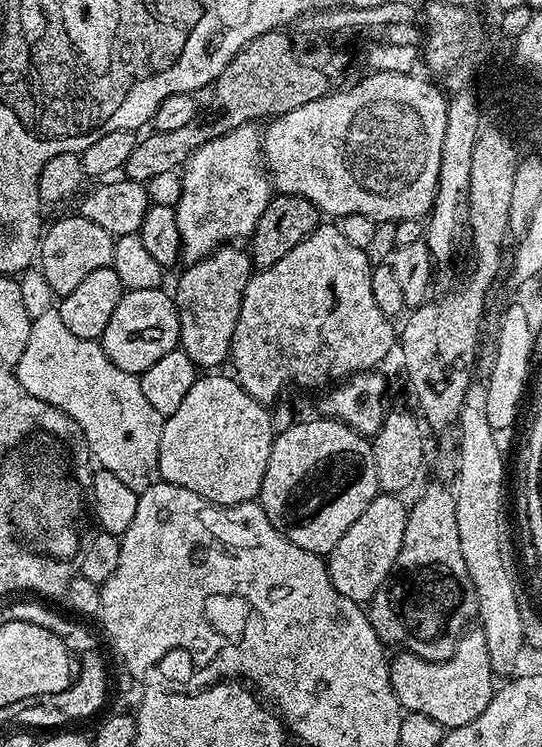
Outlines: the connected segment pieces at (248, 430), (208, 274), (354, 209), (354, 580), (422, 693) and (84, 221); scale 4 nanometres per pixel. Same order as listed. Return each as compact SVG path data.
M201 375L190 386L182 406L164 421L160 439L160 467L158 476L165 484L182 486L212 504L231 506L255 501L260 495L262 478L266 474L266 462L270 462L272 449L272 416L269 409L255 400L240 386L240 381L228 376Z
M231 244L217 248L206 259L185 269L173 295L179 314L179 347L198 368L212 370L215 369L212 367L229 359L242 294L254 274L254 265L251 255L245 249L243 251L239 245Z
M369 71L353 88L345 92L333 91L331 94L318 98L314 102L306 102L306 106L298 106L298 110L290 110L286 114L275 117L272 124L262 132L262 151L264 163L270 173L270 179L277 193L285 196L304 196L321 213L339 218L346 214L366 214L377 222L383 220L400 221L404 219L421 219L427 217L432 210L432 204L436 201L438 190L438 174L442 166L443 139L446 138L448 99L435 88L431 79L423 80L420 76L411 76L411 71L402 73Z
M378 494L374 502L366 506L362 518L342 534L338 546L328 553L326 563L330 582L334 582L338 594L346 594L346 598L357 602L368 602L388 579L398 558L398 550L402 550L408 521L408 508L400 500L403 499L396 494Z
M479 626L465 631L456 644L454 654L448 660L423 660L413 654L413 652L397 651L397 656L393 655L390 660L388 673L394 694L398 698L401 709L404 712L417 712L427 714L434 718L445 730L466 726L486 710L494 691L494 673L490 666L490 650L486 650L486 634Z
M79 214L64 216L52 225L47 225L38 249L38 267L40 273L50 282L50 290L57 297L70 294L93 270L102 270L111 265L114 258L116 241L98 222Z

